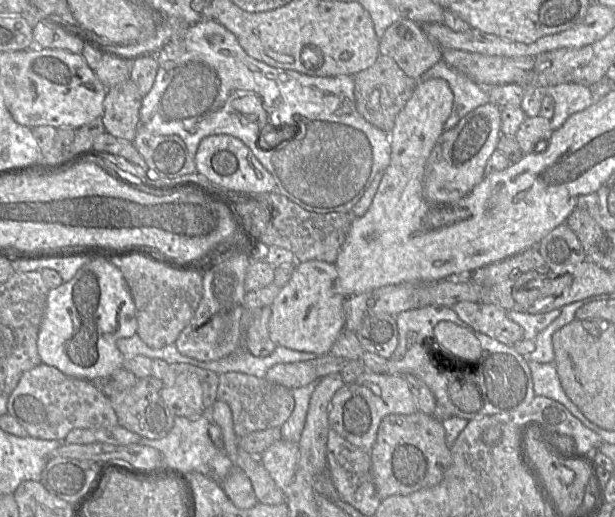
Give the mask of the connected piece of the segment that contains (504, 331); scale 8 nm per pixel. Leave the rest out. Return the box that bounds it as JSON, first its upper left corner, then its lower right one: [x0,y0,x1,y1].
[452,301,523,345]

